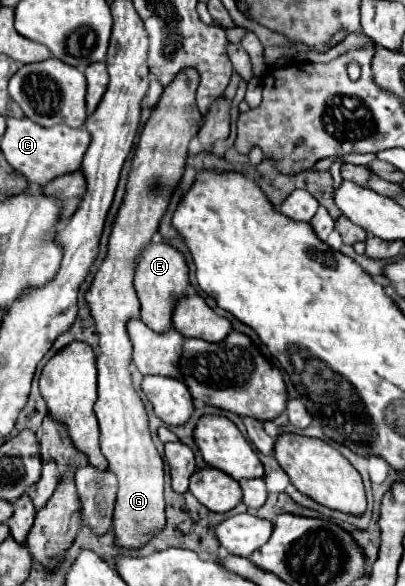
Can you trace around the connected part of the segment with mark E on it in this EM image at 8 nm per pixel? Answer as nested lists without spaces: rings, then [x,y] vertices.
[[[151,243],[143,249],[143,253],[137,259],[137,271],[135,271],[135,289],[141,301],[141,321],[161,333],[161,331],[169,331],[171,321],[173,321],[173,311],[179,299],[183,299],[187,295],[187,287],[189,287],[189,273],[187,273],[187,263],[183,259],[183,255],[167,245],[167,243]]]

